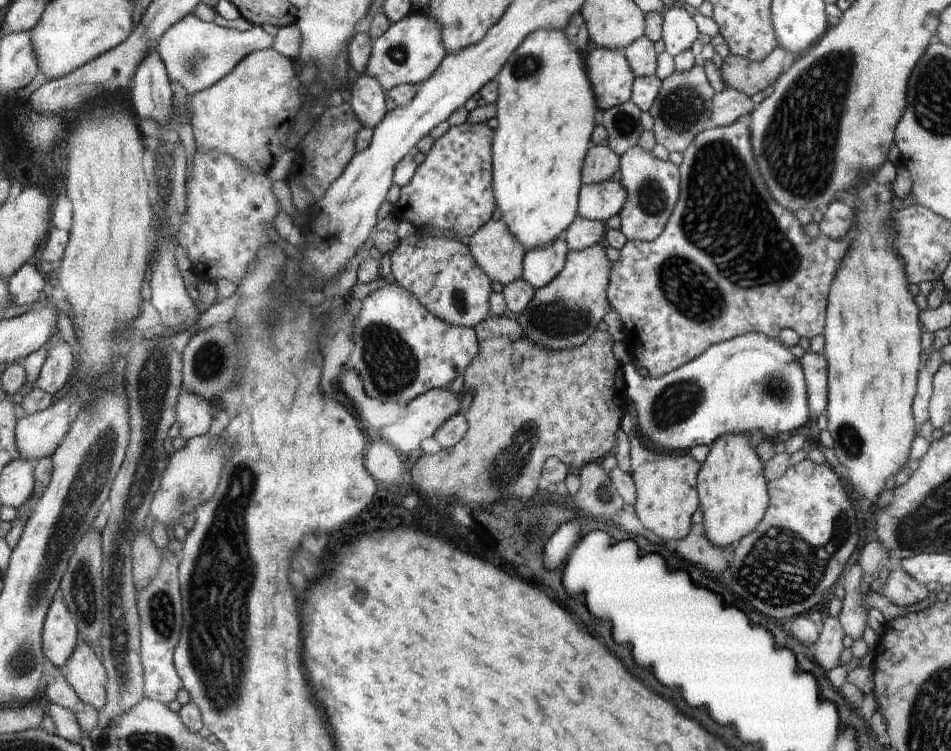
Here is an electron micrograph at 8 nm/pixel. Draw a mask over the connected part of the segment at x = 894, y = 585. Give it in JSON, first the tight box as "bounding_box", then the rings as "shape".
{"bounding_box":[882,569,928,606],"shape":[[[902,569],[891,571],[883,586],[882,595],[898,606],[918,604],[928,596],[926,585],[916,582]]]}

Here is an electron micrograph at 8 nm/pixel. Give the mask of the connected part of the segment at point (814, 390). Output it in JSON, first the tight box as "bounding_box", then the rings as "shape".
{"bounding_box":[799,352,827,416],"shape":[[[806,352],[799,358],[808,391],[808,404],[812,416],[827,410],[827,360],[823,354]]]}

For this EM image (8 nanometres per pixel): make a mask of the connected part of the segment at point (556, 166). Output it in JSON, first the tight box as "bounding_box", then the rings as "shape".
{"bounding_box":[491,29,600,253],"shape":[[[540,29],[524,39],[495,78],[499,86],[495,103],[499,125],[492,145],[491,187],[501,219],[526,253],[548,247],[564,234],[578,215],[582,167],[600,115],[594,104],[591,82],[586,76],[584,58],[585,53],[570,46],[563,31]]]}

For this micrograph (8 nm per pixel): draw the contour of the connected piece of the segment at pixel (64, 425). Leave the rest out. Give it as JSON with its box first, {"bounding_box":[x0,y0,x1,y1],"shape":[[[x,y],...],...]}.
{"bounding_box":[15,389,76,463],"shape":[[[75,389],[45,411],[17,420],[15,443],[22,459],[35,463],[40,458],[52,456],[70,430],[76,411]]]}

